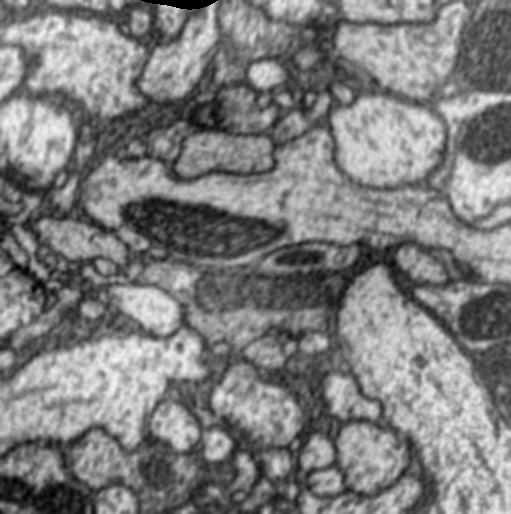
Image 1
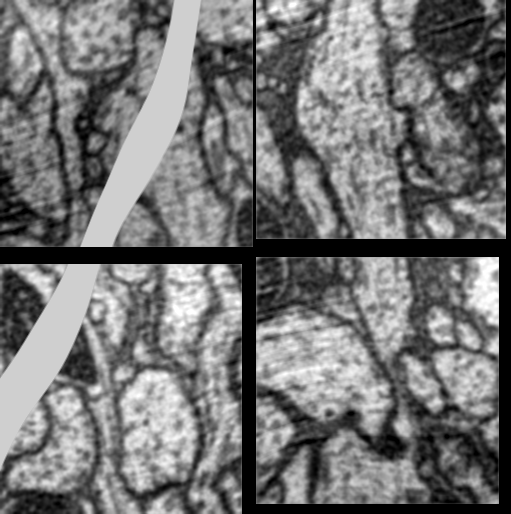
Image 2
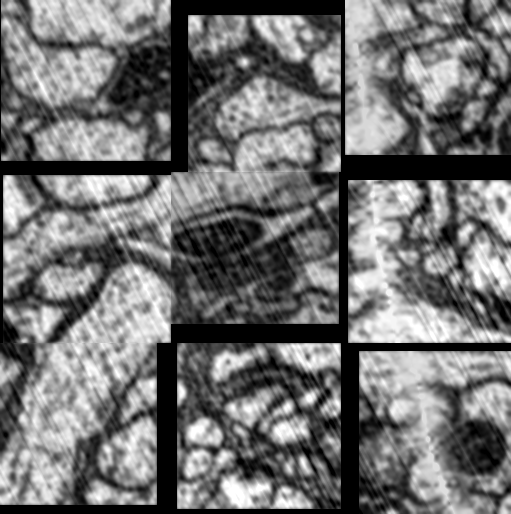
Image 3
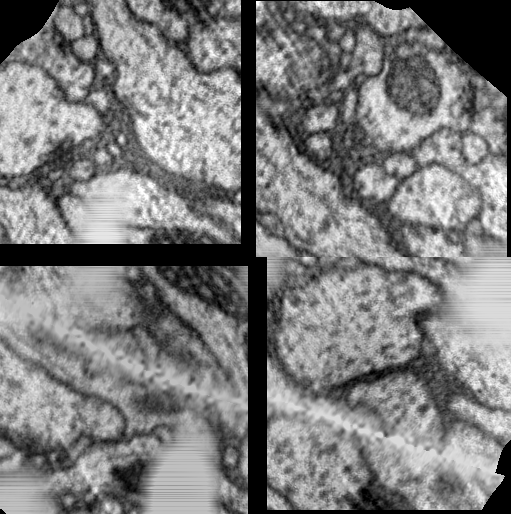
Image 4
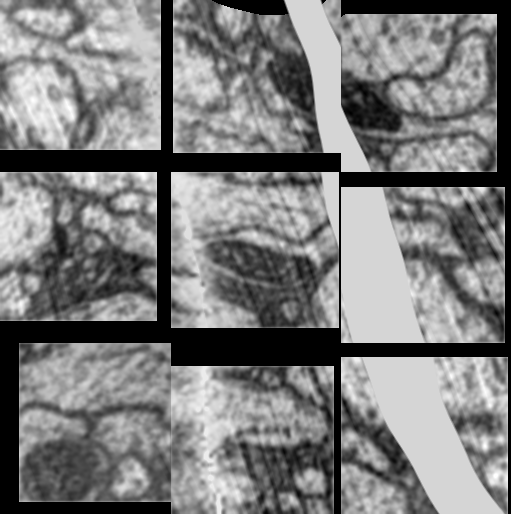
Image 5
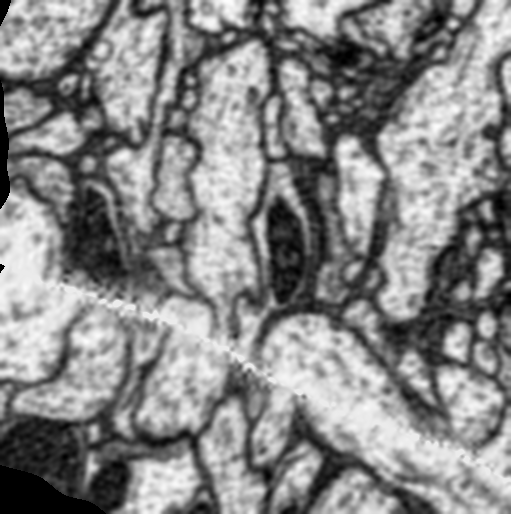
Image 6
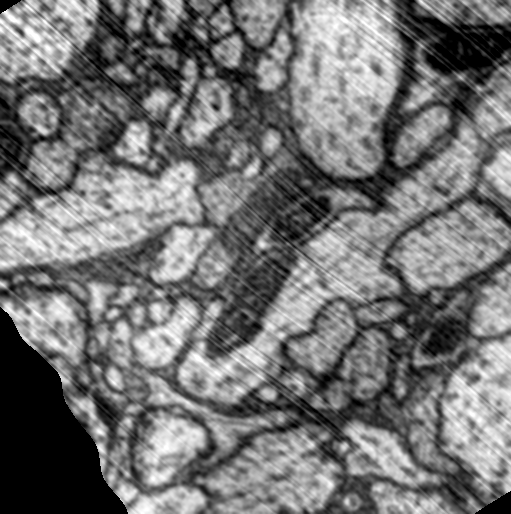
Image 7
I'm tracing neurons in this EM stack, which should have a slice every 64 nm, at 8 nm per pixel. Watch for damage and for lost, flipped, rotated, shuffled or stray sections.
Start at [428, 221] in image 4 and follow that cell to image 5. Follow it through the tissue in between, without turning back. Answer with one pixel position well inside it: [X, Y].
[367, 502]

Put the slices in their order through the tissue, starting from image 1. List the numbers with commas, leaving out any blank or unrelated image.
1, 7, 3, 6, 5, 2, 4

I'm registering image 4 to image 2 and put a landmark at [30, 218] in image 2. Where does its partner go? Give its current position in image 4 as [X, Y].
[72, 439]

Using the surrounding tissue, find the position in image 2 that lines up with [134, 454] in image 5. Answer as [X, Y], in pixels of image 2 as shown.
[438, 82]

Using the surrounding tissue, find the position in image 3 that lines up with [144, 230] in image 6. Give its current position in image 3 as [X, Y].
[212, 132]

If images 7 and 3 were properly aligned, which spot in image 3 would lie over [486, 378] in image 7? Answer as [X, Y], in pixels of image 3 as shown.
[131, 11]

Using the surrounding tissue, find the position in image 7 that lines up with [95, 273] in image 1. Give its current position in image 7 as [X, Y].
[149, 311]

